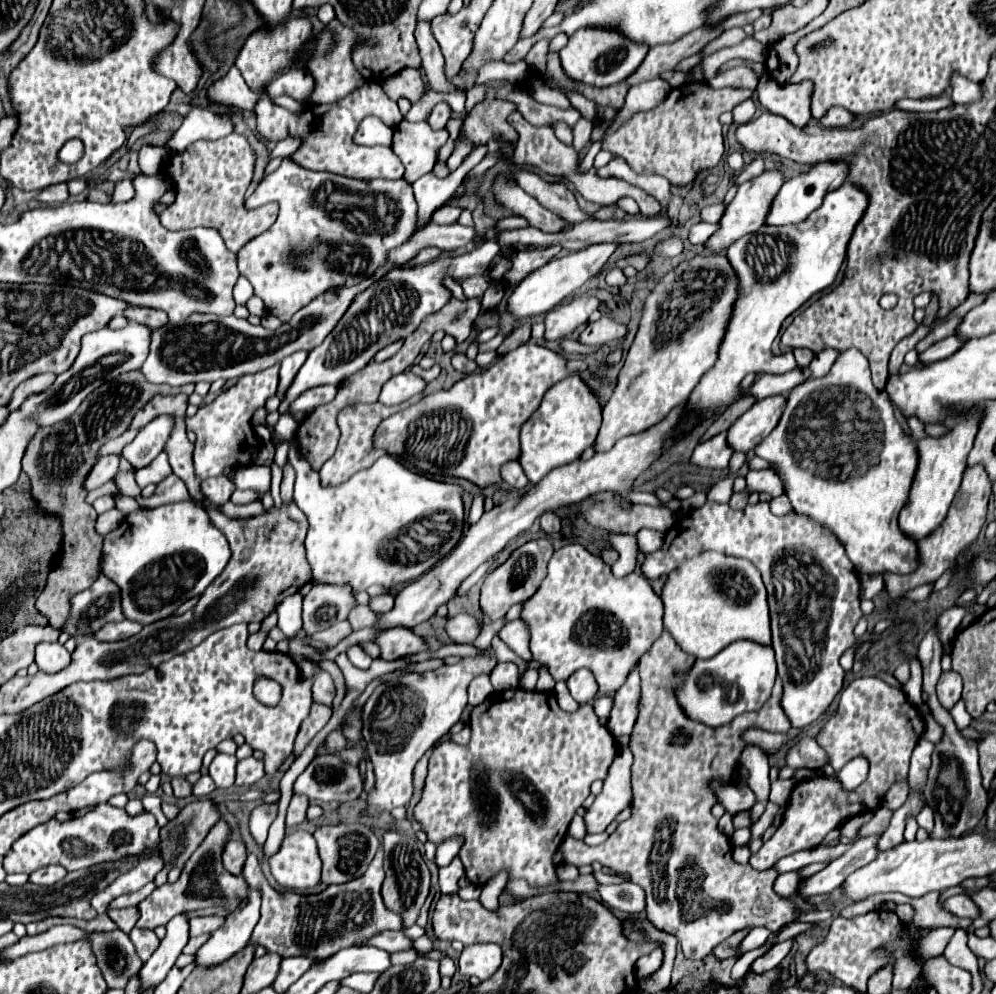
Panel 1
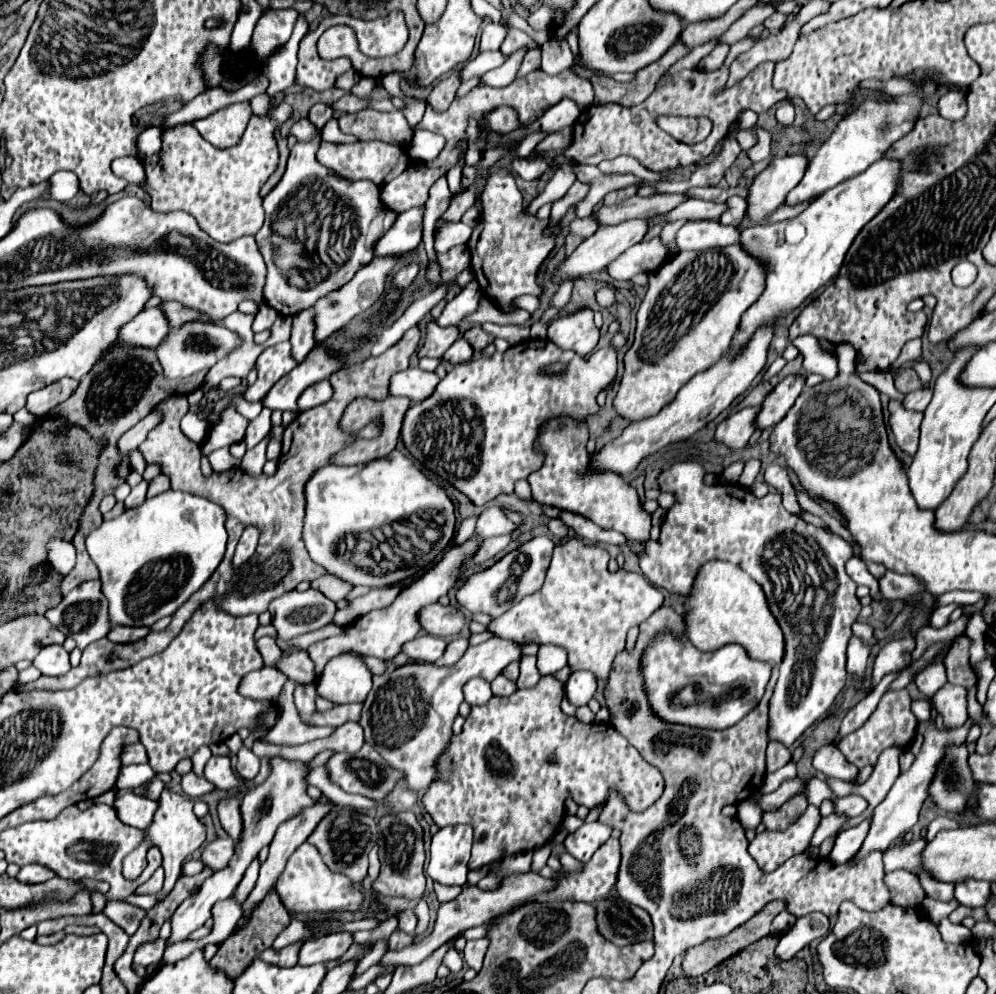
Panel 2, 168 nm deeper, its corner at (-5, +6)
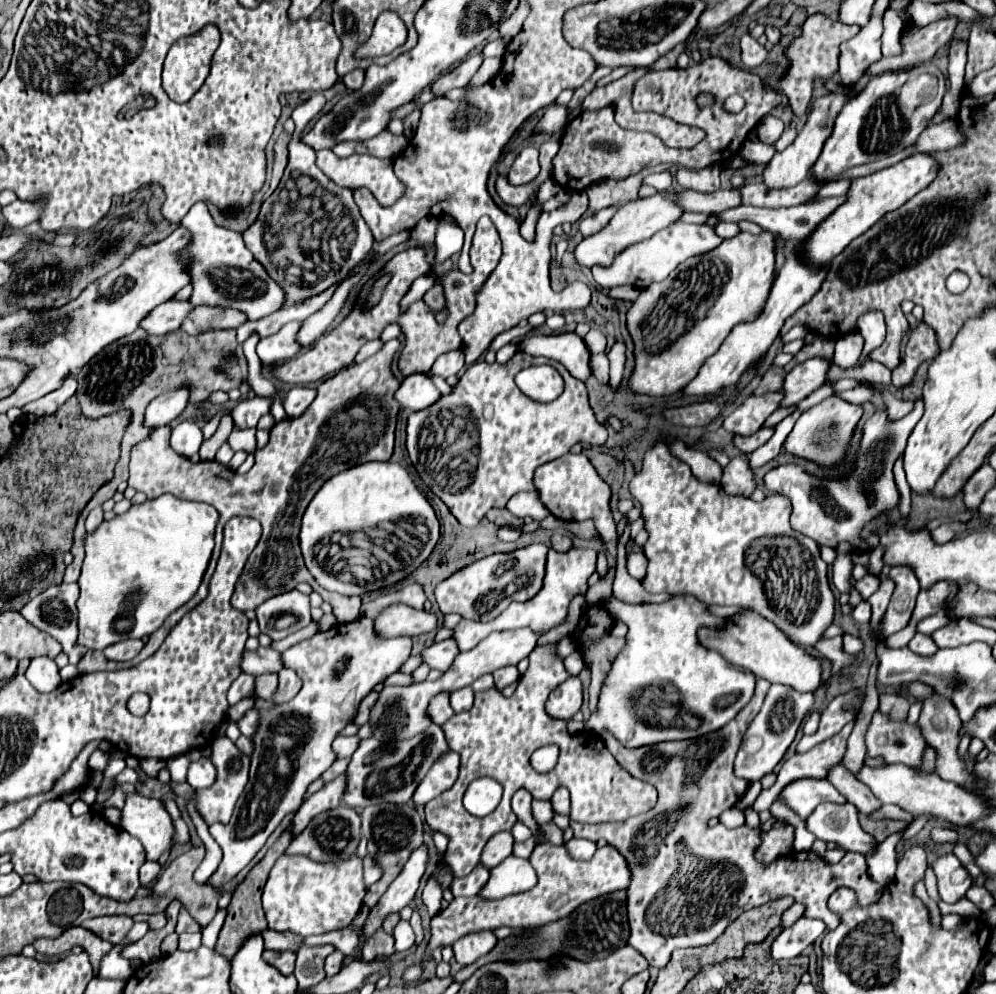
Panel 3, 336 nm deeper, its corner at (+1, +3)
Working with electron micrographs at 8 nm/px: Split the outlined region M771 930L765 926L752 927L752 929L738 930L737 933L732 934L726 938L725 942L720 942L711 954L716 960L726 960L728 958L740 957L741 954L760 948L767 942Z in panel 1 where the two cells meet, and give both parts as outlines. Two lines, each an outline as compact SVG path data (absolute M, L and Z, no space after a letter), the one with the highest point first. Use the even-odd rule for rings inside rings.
M757 926L757 928L752 927L750 932L740 943L736 957L740 957L741 954L754 950L755 948L760 948L760 946L767 942L770 933L771 930L766 929L765 926Z
M750 929L738 930L737 933L734 933L732 936L729 936L729 938L726 938L725 942L720 942L720 944L712 950L711 954L714 955L716 960L726 960L728 958L736 957L740 943L749 932Z

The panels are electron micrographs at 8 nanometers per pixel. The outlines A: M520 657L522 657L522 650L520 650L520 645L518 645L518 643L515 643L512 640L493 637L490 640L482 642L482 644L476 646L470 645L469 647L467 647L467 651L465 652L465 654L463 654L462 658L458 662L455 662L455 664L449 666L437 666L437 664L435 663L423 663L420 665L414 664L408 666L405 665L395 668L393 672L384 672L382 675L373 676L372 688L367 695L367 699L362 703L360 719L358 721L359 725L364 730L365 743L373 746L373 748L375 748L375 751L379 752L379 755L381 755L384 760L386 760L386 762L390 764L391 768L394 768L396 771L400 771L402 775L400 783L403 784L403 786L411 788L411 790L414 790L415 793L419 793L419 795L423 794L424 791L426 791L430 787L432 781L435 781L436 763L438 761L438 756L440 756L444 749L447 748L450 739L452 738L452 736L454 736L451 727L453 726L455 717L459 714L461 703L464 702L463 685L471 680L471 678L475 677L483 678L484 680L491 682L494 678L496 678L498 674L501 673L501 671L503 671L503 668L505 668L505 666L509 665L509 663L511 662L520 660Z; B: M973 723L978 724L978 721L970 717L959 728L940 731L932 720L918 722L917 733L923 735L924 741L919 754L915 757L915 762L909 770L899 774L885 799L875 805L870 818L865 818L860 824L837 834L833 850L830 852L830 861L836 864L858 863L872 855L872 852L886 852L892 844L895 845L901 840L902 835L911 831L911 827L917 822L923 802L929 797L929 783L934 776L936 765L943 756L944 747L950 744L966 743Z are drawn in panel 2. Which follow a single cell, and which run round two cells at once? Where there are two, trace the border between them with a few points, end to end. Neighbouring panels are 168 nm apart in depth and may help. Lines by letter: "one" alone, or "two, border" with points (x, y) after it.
A: one
B: two, border (870, 818), (866, 836), (858, 850), (849, 859), (849, 862)

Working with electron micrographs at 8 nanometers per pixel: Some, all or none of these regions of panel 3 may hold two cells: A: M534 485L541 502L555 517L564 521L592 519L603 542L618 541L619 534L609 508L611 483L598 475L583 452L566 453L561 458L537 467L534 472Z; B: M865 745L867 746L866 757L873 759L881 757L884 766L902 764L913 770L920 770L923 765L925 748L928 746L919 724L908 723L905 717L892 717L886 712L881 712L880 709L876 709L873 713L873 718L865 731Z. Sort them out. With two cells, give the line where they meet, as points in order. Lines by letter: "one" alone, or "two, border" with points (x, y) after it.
A: one
B: one

